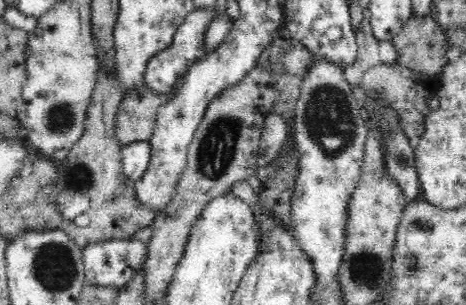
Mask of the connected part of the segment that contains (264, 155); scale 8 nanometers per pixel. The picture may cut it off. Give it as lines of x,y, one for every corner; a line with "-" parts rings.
270,112
264,122
262,136
260,136
260,156
256,162
259,168
266,166
278,157
287,134
288,125
283,117
276,112

